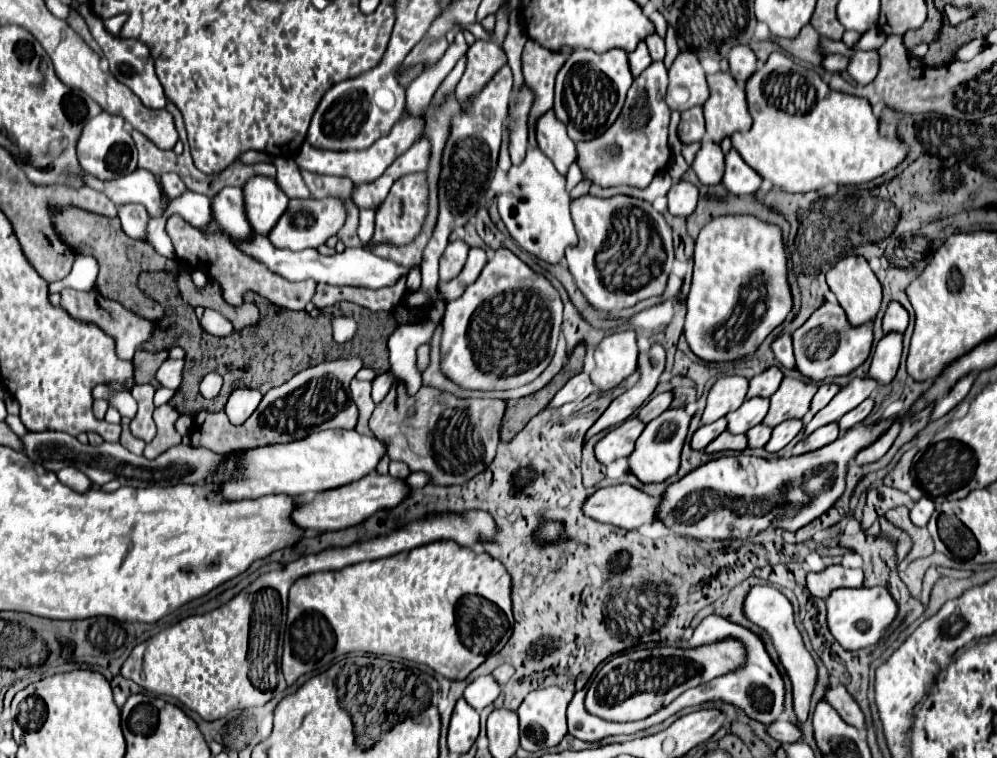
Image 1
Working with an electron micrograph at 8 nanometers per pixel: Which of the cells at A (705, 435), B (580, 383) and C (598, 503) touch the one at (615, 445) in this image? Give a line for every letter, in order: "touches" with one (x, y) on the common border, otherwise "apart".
A: apart
B: apart
C: apart

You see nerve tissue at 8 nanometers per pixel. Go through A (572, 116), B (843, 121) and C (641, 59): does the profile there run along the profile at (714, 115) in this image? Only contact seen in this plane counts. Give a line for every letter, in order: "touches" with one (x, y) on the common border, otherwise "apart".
A: apart
B: touches (749, 112)
C: apart

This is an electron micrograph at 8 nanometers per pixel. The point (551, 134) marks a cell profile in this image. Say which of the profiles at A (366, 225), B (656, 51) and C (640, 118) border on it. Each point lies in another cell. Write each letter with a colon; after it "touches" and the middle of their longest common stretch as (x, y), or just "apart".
A: apart
B: apart
C: touches (576, 151)

